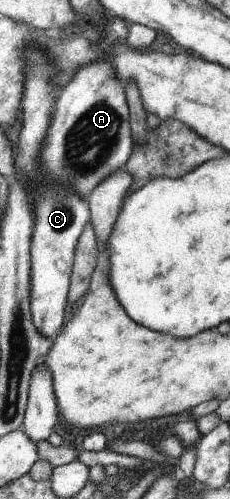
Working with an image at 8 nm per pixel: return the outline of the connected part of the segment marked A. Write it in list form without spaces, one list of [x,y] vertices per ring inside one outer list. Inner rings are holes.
[[[107,60],[79,68],[63,89],[63,102],[55,110],[47,148],[43,150],[43,176],[69,179],[81,198],[88,198],[107,176],[125,168],[133,141],[129,112],[125,102],[125,85],[115,78],[115,70]]]

